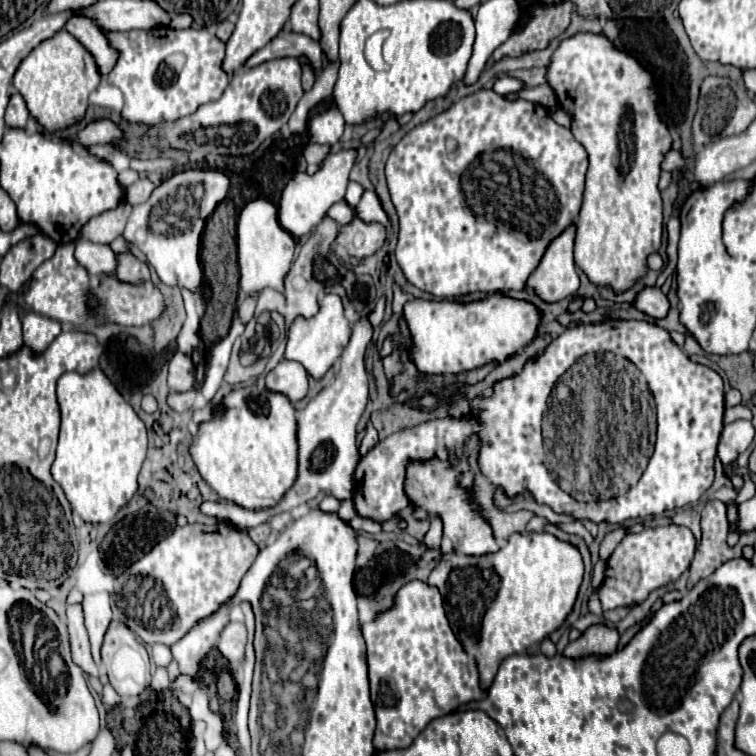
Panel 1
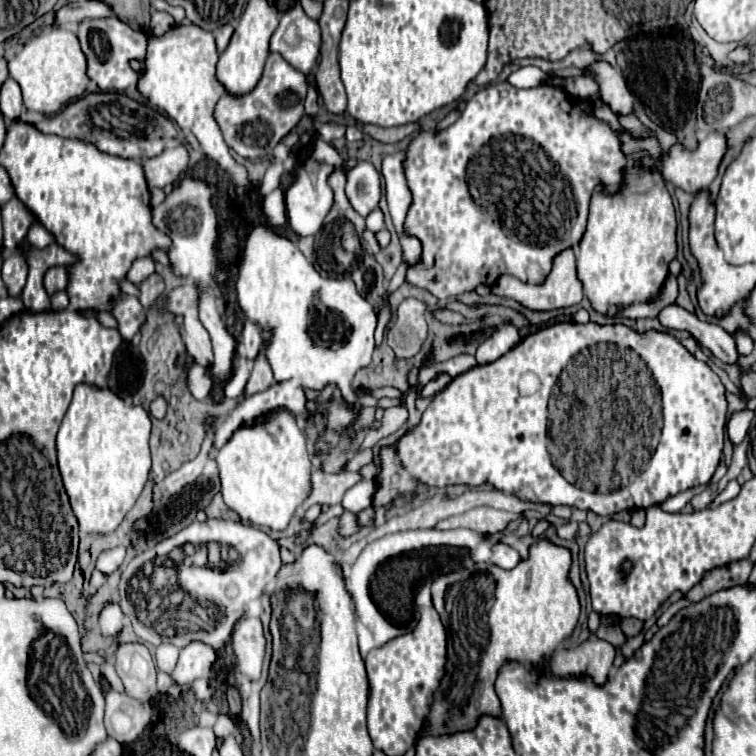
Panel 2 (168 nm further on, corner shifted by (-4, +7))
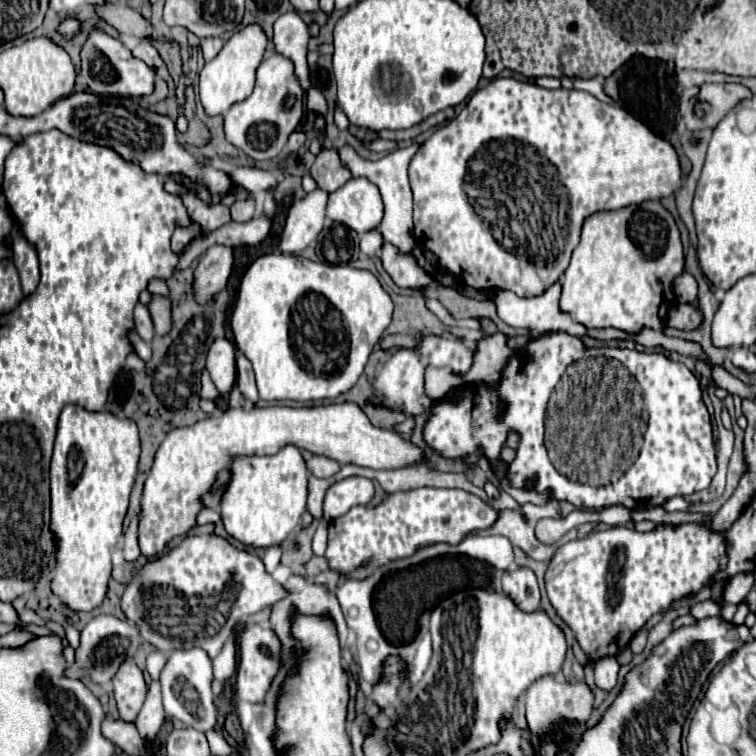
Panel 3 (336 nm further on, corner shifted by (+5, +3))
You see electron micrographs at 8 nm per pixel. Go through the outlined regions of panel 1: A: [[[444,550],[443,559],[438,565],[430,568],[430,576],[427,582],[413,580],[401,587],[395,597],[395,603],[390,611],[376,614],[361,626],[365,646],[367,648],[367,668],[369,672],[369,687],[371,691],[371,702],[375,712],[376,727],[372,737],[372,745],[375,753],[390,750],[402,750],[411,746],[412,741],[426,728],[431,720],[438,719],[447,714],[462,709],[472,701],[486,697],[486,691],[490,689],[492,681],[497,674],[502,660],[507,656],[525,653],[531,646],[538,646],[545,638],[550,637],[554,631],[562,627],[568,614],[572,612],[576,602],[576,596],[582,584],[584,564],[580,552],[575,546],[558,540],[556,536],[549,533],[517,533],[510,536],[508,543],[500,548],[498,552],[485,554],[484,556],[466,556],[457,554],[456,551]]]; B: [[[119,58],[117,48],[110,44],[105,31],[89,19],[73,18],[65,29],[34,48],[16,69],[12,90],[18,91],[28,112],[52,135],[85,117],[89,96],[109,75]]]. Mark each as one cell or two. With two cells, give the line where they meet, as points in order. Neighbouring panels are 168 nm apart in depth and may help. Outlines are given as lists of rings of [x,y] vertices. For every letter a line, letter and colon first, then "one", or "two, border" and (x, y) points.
A: two, border (426, 582), (439, 592), (451, 630), (461, 648), (474, 661), (479, 686), (485, 691)
B: two, border (65, 28), (89, 53), (97, 68), (97, 72), (103, 78)

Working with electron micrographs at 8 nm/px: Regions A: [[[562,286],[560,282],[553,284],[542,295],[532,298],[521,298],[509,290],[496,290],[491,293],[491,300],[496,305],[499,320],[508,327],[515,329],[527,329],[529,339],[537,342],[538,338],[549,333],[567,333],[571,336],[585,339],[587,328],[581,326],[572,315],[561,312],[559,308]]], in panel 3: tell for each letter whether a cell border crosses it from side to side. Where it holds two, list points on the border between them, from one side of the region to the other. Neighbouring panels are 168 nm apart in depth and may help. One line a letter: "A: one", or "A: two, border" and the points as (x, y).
A: one

